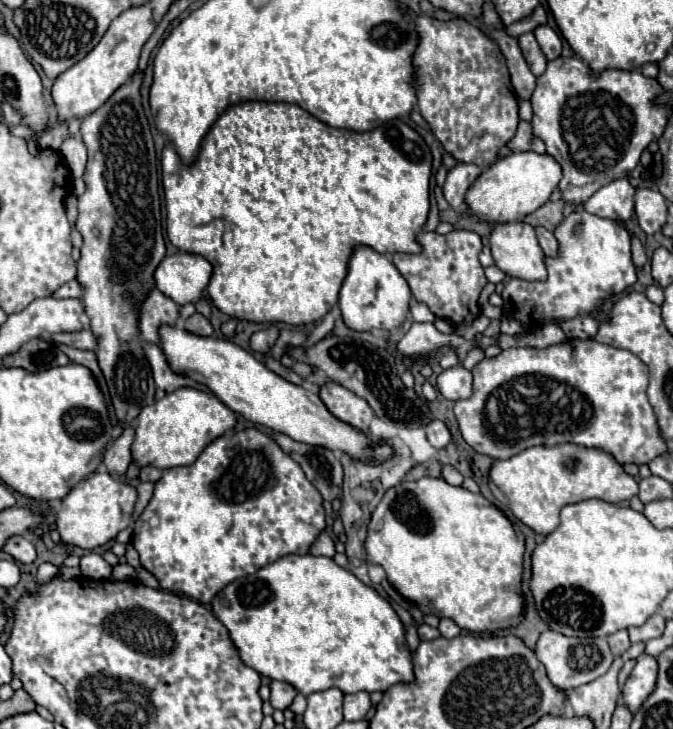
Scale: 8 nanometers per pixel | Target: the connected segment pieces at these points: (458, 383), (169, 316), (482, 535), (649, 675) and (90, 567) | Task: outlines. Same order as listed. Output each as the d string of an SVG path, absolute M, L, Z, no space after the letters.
M453 366L447 368L439 374L437 378L437 388L439 392L447 398L447 400L461 400L461 398L469 398L471 396L471 384L473 384L473 376L467 368L463 366Z
M153 290L141 308L141 334L145 342L159 344L159 326L177 326L179 306L163 296L159 290Z
M443 478L401 482L389 488L377 504L369 522L365 552L367 562L381 566L395 590L415 602L423 614L451 618L459 628L469 632L495 632L515 626L521 620L525 539L509 518L481 494L455 488Z
M643 652L641 656L637 656L637 664L623 686L623 702L631 712L637 712L637 708L645 702L645 698L655 690L655 680L657 680L657 660Z
M89 552L81 558L81 574L91 580L109 580L111 578L111 566L103 560L99 552Z

